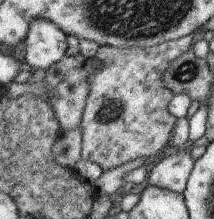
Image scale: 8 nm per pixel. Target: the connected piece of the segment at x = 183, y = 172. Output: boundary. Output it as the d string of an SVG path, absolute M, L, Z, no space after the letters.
M192 146L173 147L150 168L147 182L163 190L182 193L194 160L189 155Z

